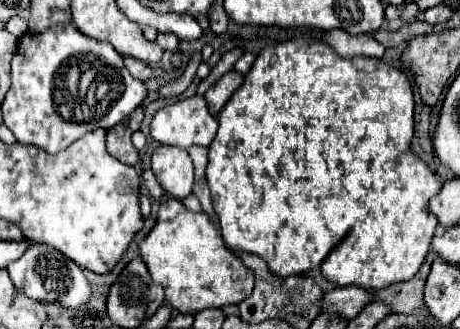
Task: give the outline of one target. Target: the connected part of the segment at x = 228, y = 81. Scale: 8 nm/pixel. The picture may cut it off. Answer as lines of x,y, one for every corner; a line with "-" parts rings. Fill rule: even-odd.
228,71
224,73
208,91
206,91
206,103
208,103
208,111
210,115
218,115
220,109
226,105
226,101
232,97
232,93
242,85
242,75
236,71

